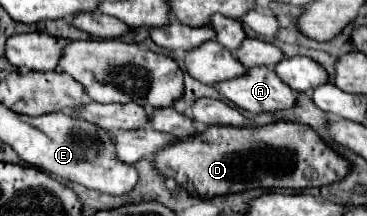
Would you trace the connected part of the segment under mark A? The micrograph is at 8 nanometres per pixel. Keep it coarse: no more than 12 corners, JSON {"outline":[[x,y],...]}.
{"outline":[[267,66],[215,84],[247,112],[295,104],[295,92]]}

